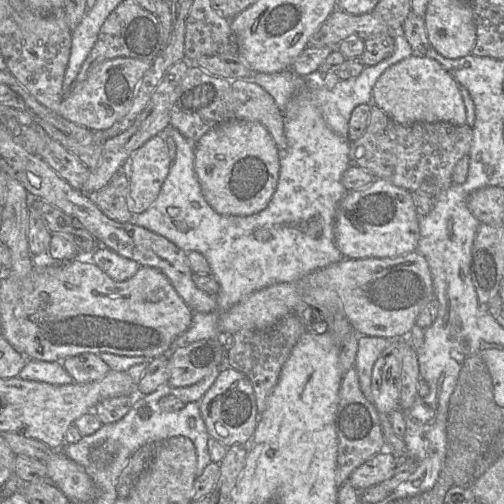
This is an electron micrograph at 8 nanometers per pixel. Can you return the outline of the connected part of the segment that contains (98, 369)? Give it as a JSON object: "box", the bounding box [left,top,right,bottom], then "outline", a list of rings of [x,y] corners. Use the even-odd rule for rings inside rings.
{"box":[61,353,110,383],"outline":[[[82,353],[64,359],[61,364],[75,383],[90,383],[101,380],[110,367],[94,353]]]}

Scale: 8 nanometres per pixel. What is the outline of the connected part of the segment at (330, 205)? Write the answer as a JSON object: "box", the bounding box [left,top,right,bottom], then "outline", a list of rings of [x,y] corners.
{"box":[131,88,351,350],"outline":[[[305,88],[302,92],[298,93],[291,99],[289,104],[283,109],[283,115],[284,115],[284,134],[286,138],[286,147],[285,149],[279,149],[280,167],[275,192],[271,197],[268,205],[262,211],[248,216],[221,215],[215,212],[210,207],[210,205],[206,202],[202,194],[201,187],[194,170],[194,155],[195,155],[194,144],[188,139],[186,139],[182,134],[180,134],[175,128],[173,128],[170,125],[170,136],[173,138],[173,141],[175,143],[176,153],[171,163],[169,173],[165,178],[155,201],[144,212],[140,214],[132,213],[131,223],[165,237],[166,239],[174,243],[177,247],[179,247],[181,250],[183,250],[185,253],[188,253],[190,251],[197,251],[201,253],[208,261],[211,267],[212,275],[215,277],[216,281],[219,284],[219,292],[215,296],[217,306],[216,310],[207,313],[193,312],[192,320],[189,327],[186,329],[185,332],[183,332],[174,340],[171,346],[171,350],[178,347],[184,347],[195,341],[213,339],[218,337],[225,338],[225,336],[221,334],[219,327],[220,314],[229,310],[233,305],[238,303],[244,297],[250,295],[255,291],[264,289],[274,284],[297,281],[298,279],[308,275],[309,273],[325,268],[331,264],[337,263],[343,258],[343,255],[338,249],[335,241],[335,217],[338,205],[342,200],[342,198],[347,193],[347,190],[342,183],[342,176],[345,170],[350,165],[349,143],[351,141],[349,141],[348,138],[343,138],[337,135],[329,128],[329,126],[327,125],[322,116],[319,107],[312,98],[311,90],[308,88]]]}

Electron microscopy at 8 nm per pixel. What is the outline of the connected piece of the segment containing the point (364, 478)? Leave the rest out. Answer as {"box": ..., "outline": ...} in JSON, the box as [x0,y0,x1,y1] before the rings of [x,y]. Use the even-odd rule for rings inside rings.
{"box":[349,452,397,491],"outline":[[[380,452],[356,468],[349,482],[358,491],[365,490],[389,479],[397,467],[396,460],[391,453]]]}

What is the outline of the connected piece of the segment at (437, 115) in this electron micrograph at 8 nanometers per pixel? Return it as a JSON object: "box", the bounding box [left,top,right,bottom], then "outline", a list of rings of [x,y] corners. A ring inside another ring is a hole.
{"box":[372,56,466,125],"outline":[[[411,56],[388,67],[372,90],[372,104],[402,125],[447,122],[466,124],[466,107],[455,79],[441,64],[427,56]]]}

